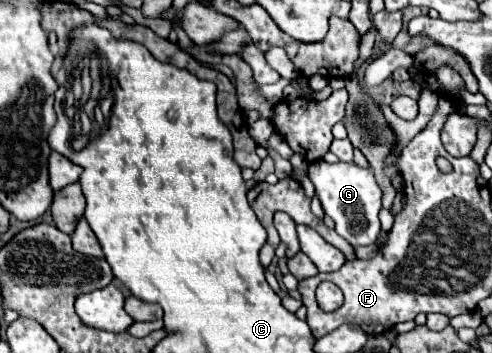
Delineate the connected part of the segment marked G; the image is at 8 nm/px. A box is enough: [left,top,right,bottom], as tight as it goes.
[309,162,383,246]

